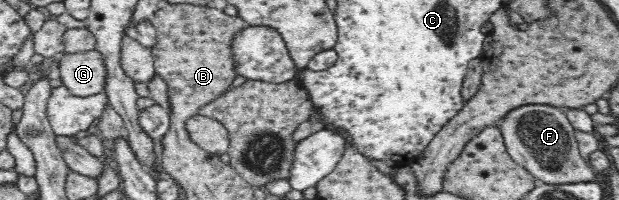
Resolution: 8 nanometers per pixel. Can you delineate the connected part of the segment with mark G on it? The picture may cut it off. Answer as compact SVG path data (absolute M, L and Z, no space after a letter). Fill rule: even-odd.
M96 49L81 53L64 52L58 59L60 78L72 95L85 97L105 92L106 67L104 67L104 61Z

